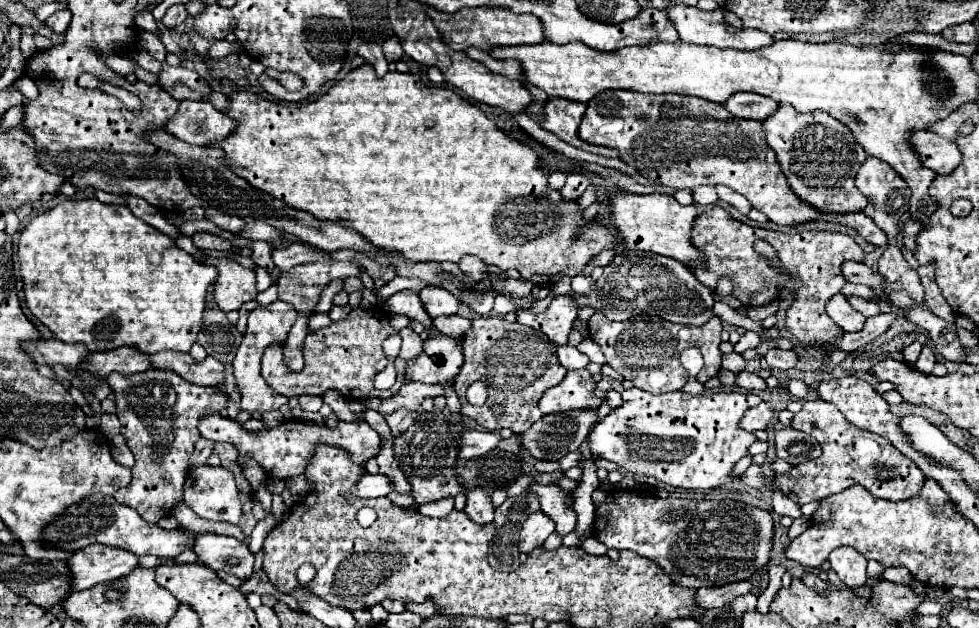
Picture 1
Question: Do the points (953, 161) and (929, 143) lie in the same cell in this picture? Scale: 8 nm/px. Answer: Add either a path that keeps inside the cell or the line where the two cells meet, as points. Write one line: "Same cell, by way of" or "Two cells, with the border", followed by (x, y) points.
Same cell, by way of (941, 150)

